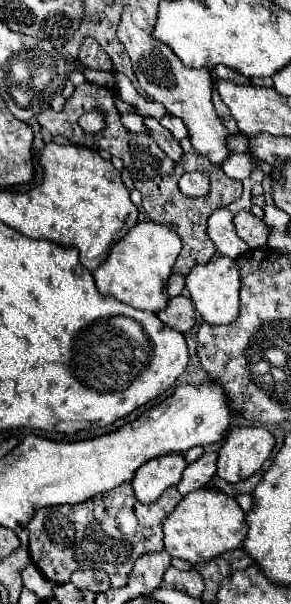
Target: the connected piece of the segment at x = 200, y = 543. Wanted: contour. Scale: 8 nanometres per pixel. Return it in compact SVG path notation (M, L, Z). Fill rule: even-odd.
M198 489L188 493L188 497L184 497L176 505L176 509L164 519L162 529L164 529L166 551L172 557L186 559L190 563L208 561L224 551L242 547L248 533L246 515L238 507L238 503L232 497L210 489Z

